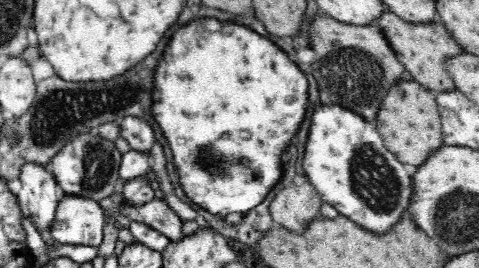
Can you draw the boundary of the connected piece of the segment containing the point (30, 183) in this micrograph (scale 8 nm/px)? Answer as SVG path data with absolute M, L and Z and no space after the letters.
M26 165L19 176L22 188L17 194L23 216L38 232L51 232L58 205L65 199L51 171L36 165Z

